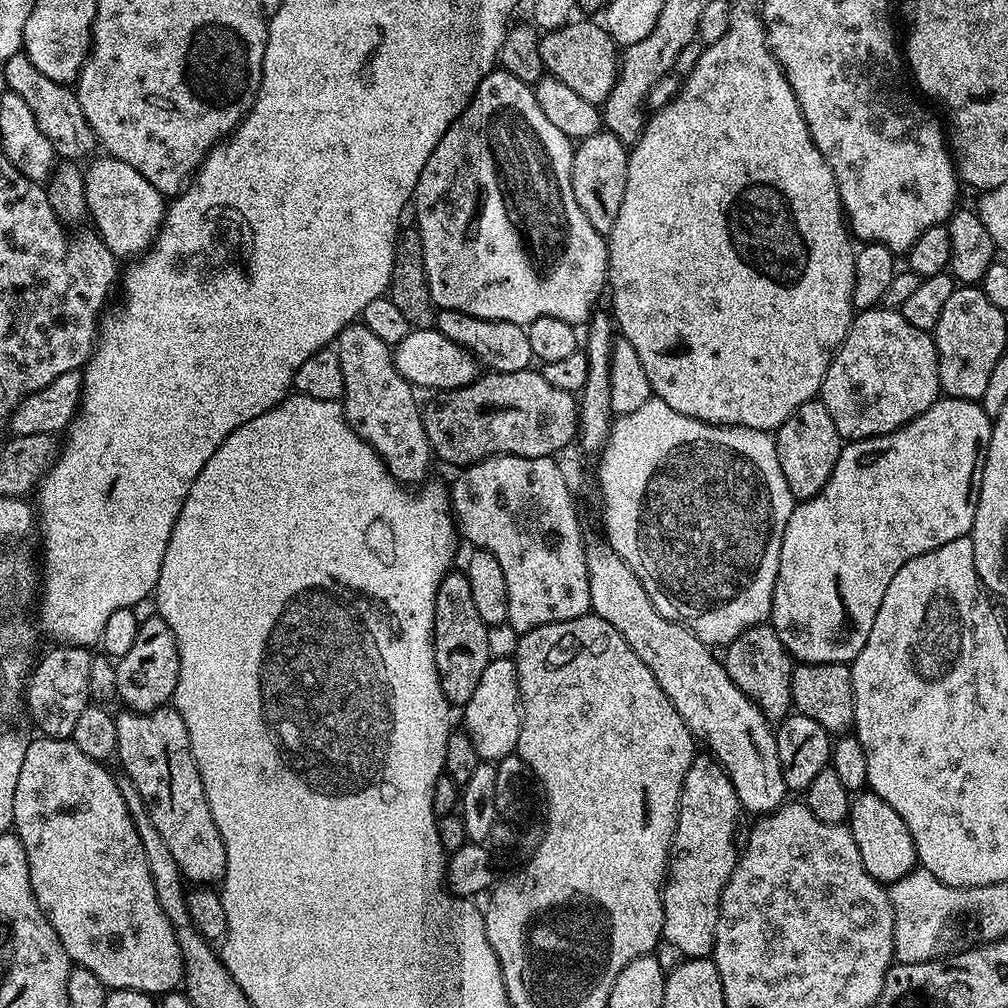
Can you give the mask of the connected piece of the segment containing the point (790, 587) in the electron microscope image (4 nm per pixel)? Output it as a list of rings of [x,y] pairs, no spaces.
[[[941,398],[935,400],[930,406],[930,410],[926,410],[922,414],[918,414],[911,422],[905,424],[904,427],[894,430],[890,434],[882,434],[874,438],[866,438],[865,440],[853,440],[845,443],[841,447],[838,454],[838,462],[834,462],[834,474],[830,474],[830,482],[826,482],[826,486],[822,486],[822,490],[814,498],[799,501],[793,507],[790,514],[790,522],[786,522],[786,534],[782,534],[782,554],[778,562],[778,578],[774,582],[774,598],[772,599],[772,615],[770,623],[772,629],[778,634],[778,638],[782,638],[782,646],[786,646],[788,655],[793,661],[801,664],[825,664],[826,662],[834,662],[835,664],[851,665],[856,659],[856,655],[862,650],[862,646],[866,646],[866,638],[870,638],[870,629],[874,627],[874,618],[878,618],[878,606],[882,606],[882,597],[886,594],[886,589],[890,587],[890,581],[894,579],[894,574],[898,574],[898,570],[902,570],[902,566],[906,566],[906,562],[910,562],[910,558],[918,558],[922,554],[926,554],[930,550],[934,550],[938,546],[946,546],[946,542],[954,542],[954,538],[962,538],[971,533],[974,526],[974,510],[978,510],[978,494],[982,486],[982,470],[986,466],[986,454],[990,446],[990,438],[992,437],[993,417],[986,414],[986,410],[975,400],[953,400],[951,398]]]

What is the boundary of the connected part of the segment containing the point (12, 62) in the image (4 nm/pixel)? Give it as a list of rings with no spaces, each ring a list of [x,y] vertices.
[[[23,54],[3,61],[2,68],[4,80],[8,83],[5,84],[7,91],[18,94],[26,106],[30,106],[34,122],[38,122],[38,130],[42,130],[42,134],[46,134],[46,138],[58,146],[63,159],[84,162],[97,151],[94,130],[90,130],[90,122],[86,122],[86,114],[82,114],[82,106],[69,85],[54,82],[54,78],[46,78],[46,74],[42,74],[42,70],[38,70],[38,66],[34,66],[34,62],[30,62],[30,58]]]

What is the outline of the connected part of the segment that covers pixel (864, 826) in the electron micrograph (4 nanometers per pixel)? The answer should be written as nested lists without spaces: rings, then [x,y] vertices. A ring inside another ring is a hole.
[[[871,790],[859,793],[852,801],[846,824],[852,829],[854,842],[858,842],[858,854],[862,854],[862,866],[866,866],[866,874],[870,874],[870,878],[879,884],[891,886],[917,867],[914,838],[910,830],[906,830],[906,822],[902,822],[898,813],[886,806],[878,794]]]

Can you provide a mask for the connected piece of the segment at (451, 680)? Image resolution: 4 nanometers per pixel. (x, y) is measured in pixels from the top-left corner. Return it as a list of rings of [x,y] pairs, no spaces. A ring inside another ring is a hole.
[[[453,570],[442,578],[438,594],[434,598],[434,626],[432,627],[432,649],[442,694],[446,694],[448,703],[463,706],[470,702],[478,681],[482,679],[482,670],[486,670],[490,659],[488,653],[489,625],[482,622],[478,609],[474,607],[474,598],[470,591],[470,582],[463,571]]]

